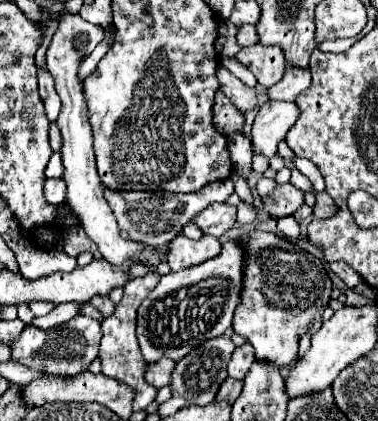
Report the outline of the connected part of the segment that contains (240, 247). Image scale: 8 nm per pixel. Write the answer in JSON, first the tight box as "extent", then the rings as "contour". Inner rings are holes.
{"extent":[137,239,247,363],"contour":[[[231,239],[223,243],[221,253],[211,261],[161,277],[159,285],[137,309],[137,339],[145,361],[151,363],[159,357],[179,361],[191,349],[199,347],[207,339],[223,335],[231,327],[233,313],[243,291],[245,257],[247,249],[243,241]]]}

